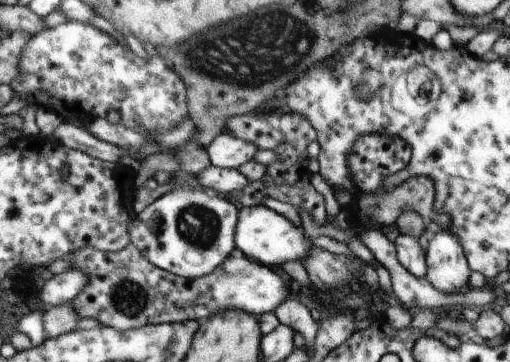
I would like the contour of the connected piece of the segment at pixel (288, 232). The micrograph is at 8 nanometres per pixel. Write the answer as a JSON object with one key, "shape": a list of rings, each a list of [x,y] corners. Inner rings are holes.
{"shape":[[[261,204],[260,206],[242,206],[240,223],[237,226],[237,247],[240,253],[250,260],[268,268],[282,265],[286,261],[300,260],[313,246],[304,235],[304,230],[295,227],[282,214]]]}

